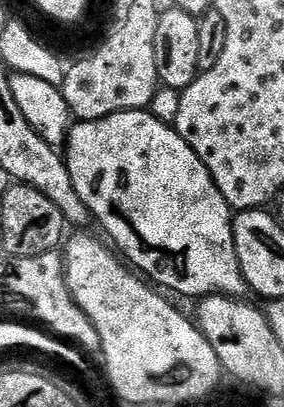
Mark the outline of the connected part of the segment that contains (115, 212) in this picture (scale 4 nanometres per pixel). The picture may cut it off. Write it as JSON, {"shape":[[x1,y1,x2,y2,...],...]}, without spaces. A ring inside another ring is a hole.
{"shape":[[148,109,114,113,110,117,102,117,98,121,73,122,66,142,66,162,68,164,68,172,70,173,70,181,74,181,74,189,78,193,78,197,82,197,86,209,90,209,93,220,98,224,98,227,100,223,101,229,105,231,103,234,110,240,111,246,141,276,147,277,153,284,163,288,165,292,177,291,180,295,189,295,193,301,199,301,205,295,235,295,237,297,244,297,249,294,250,288,248,282,244,279,244,274,238,261,236,246,234,245,234,233,232,232,234,212,229,207,226,197,222,197,222,193,218,189,210,169,206,169,206,165,202,165,198,153,194,153,194,149,190,149,190,145,186,145,186,141,176,132,173,124,163,123,157,115,152,114,151,110]]}

